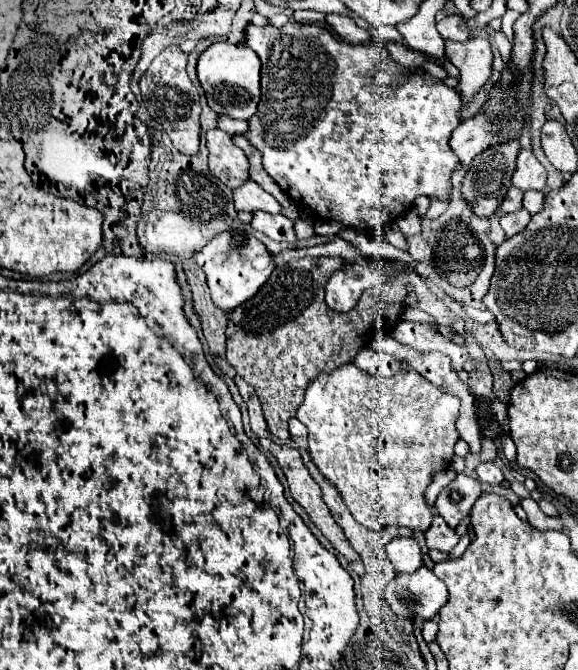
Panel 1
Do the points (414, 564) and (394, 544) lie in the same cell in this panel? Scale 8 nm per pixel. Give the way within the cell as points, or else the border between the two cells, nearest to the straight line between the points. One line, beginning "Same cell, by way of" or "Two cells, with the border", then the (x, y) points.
Same cell, by way of (406, 551)

